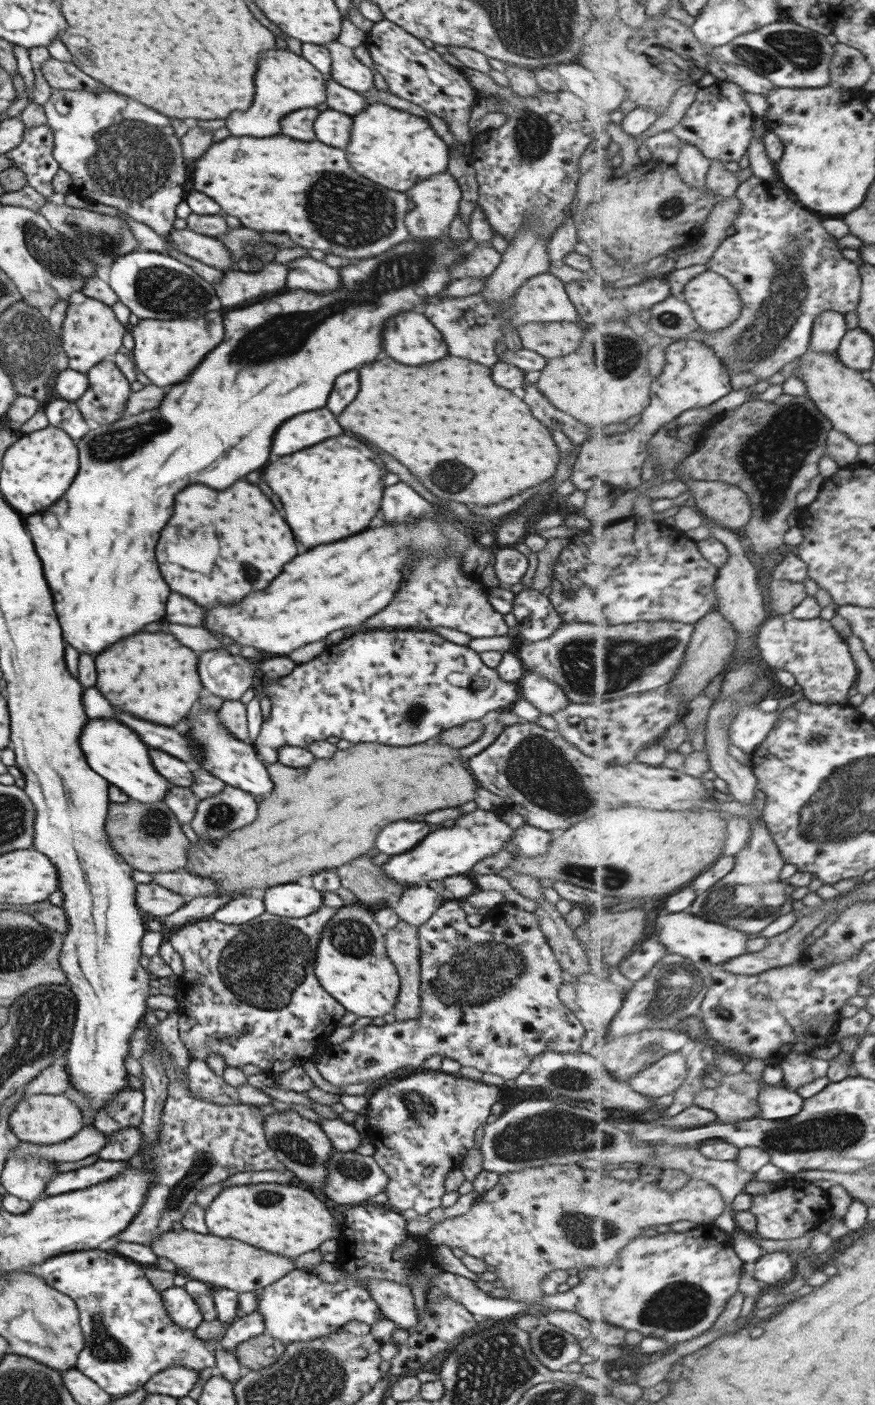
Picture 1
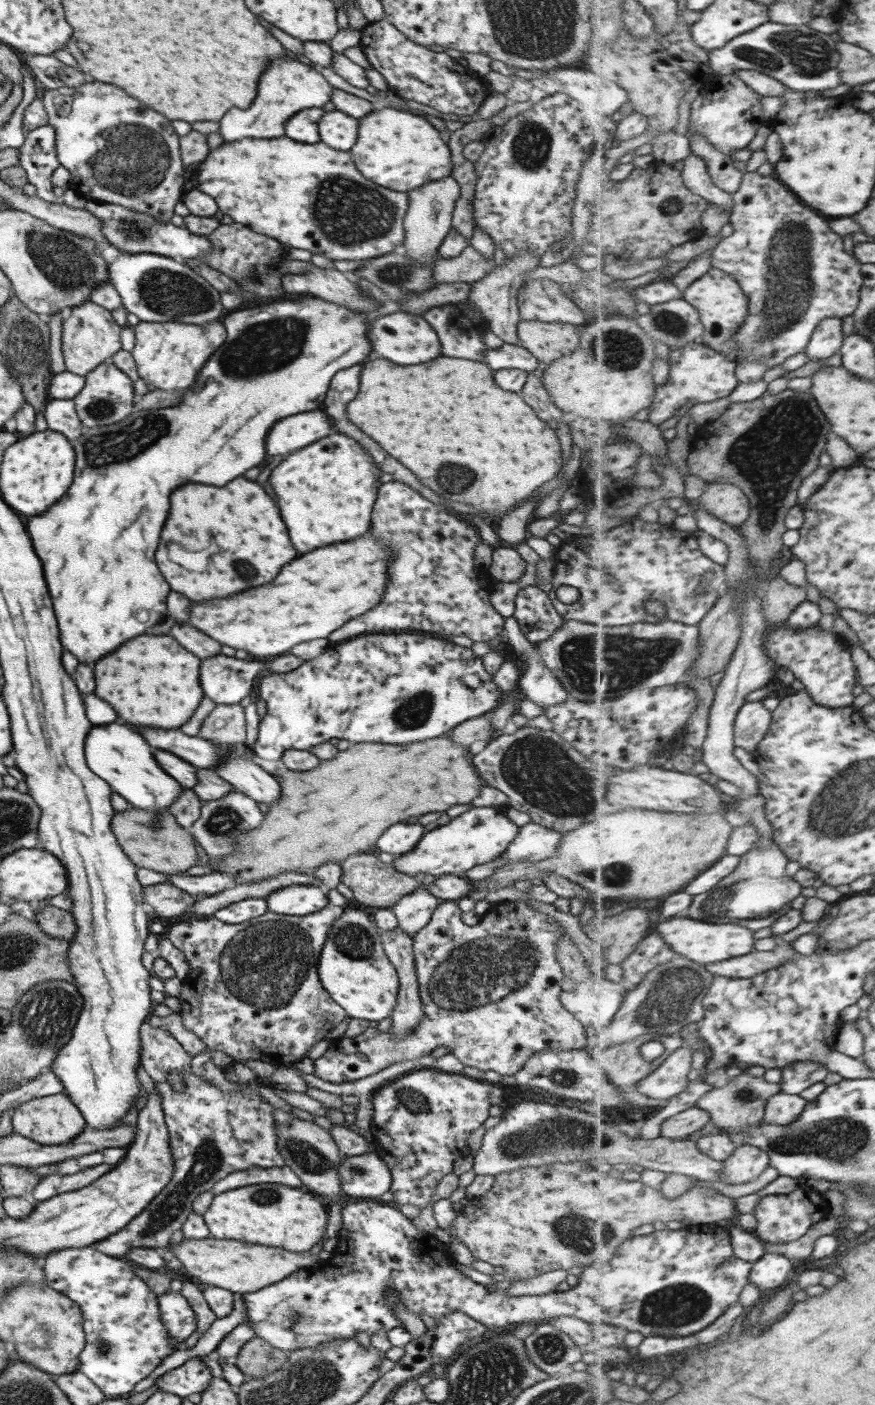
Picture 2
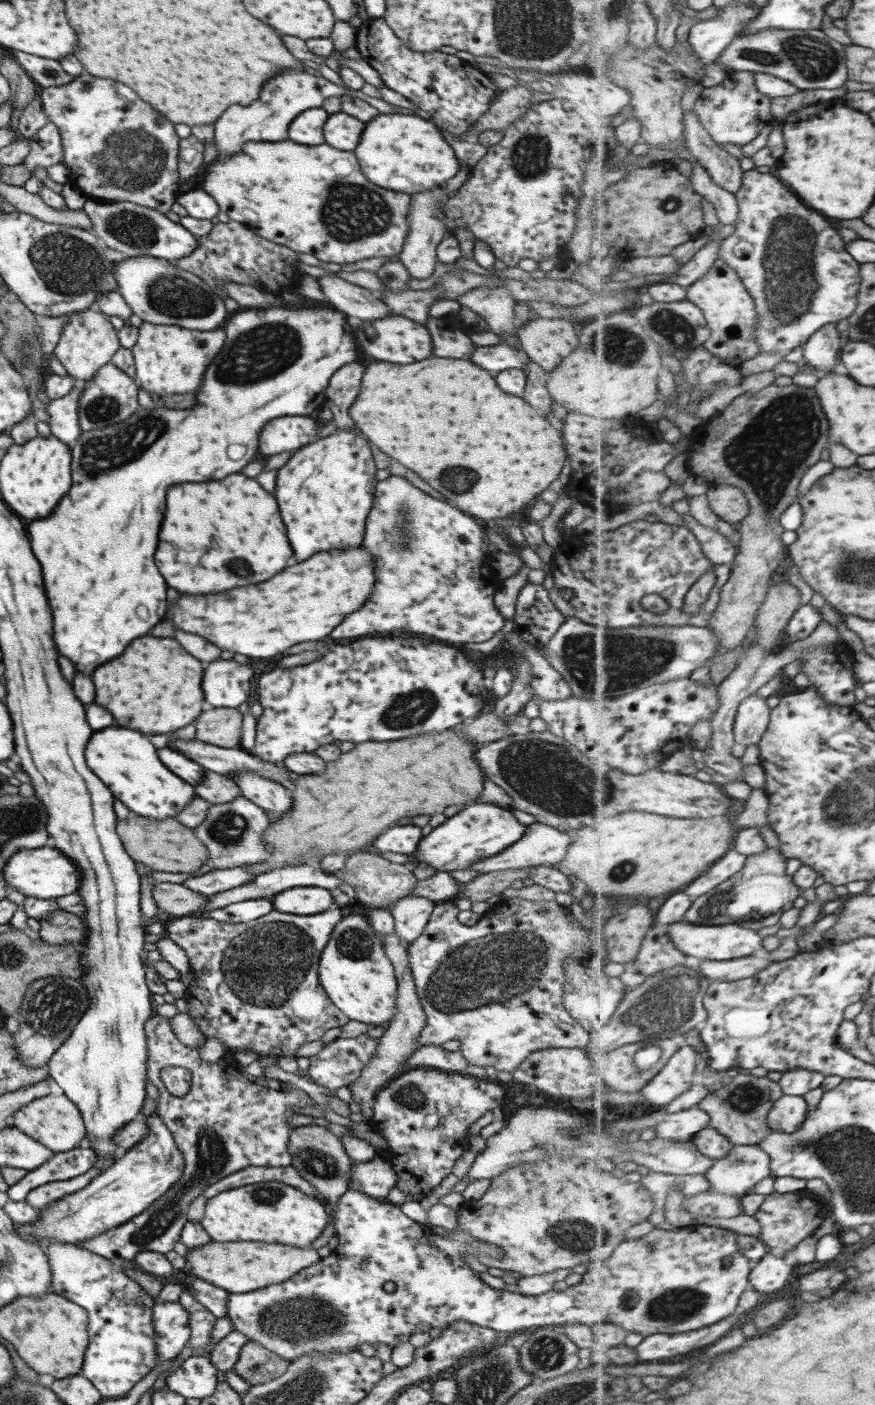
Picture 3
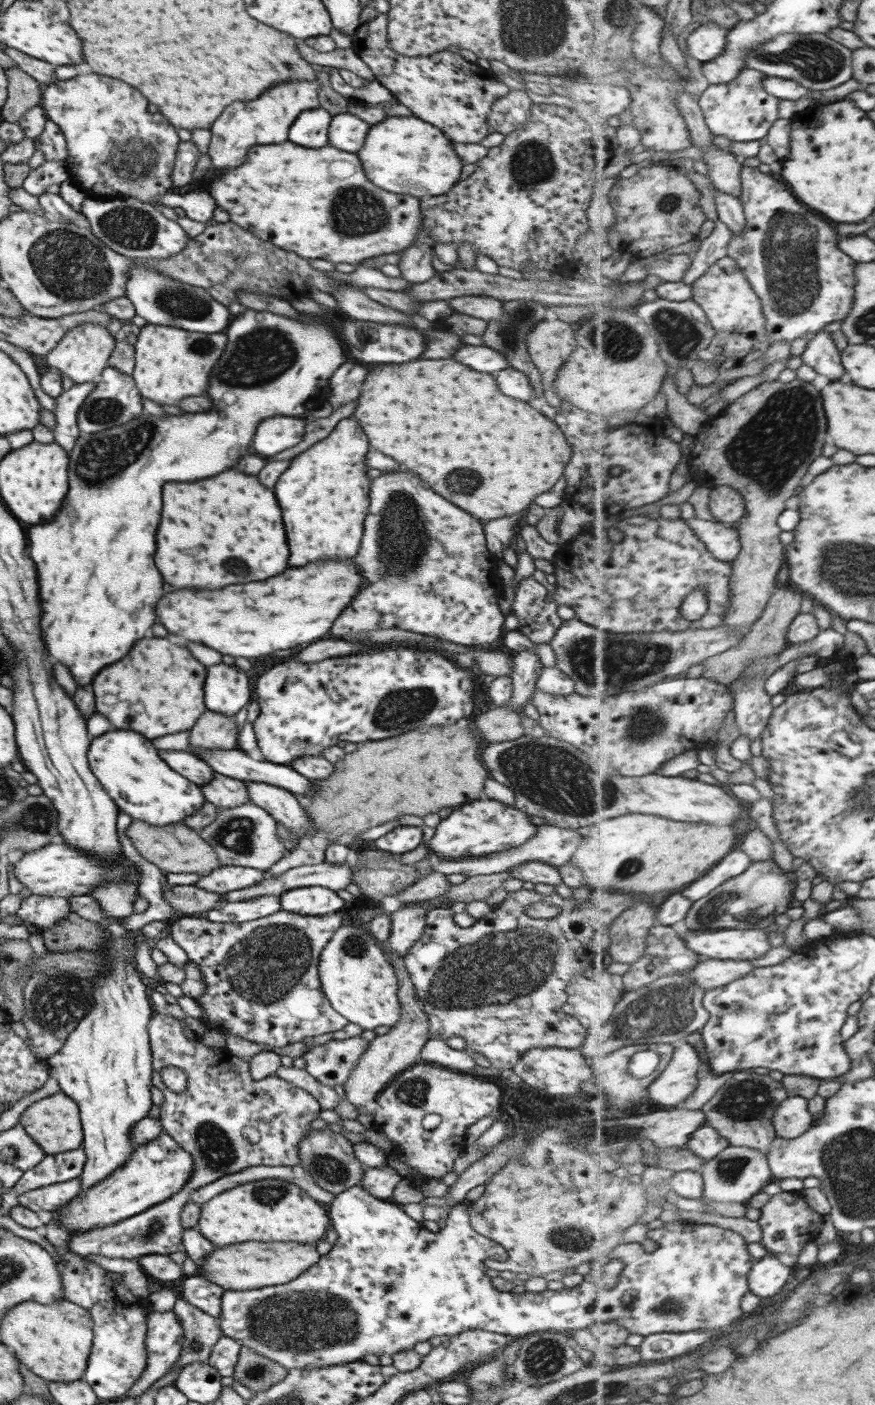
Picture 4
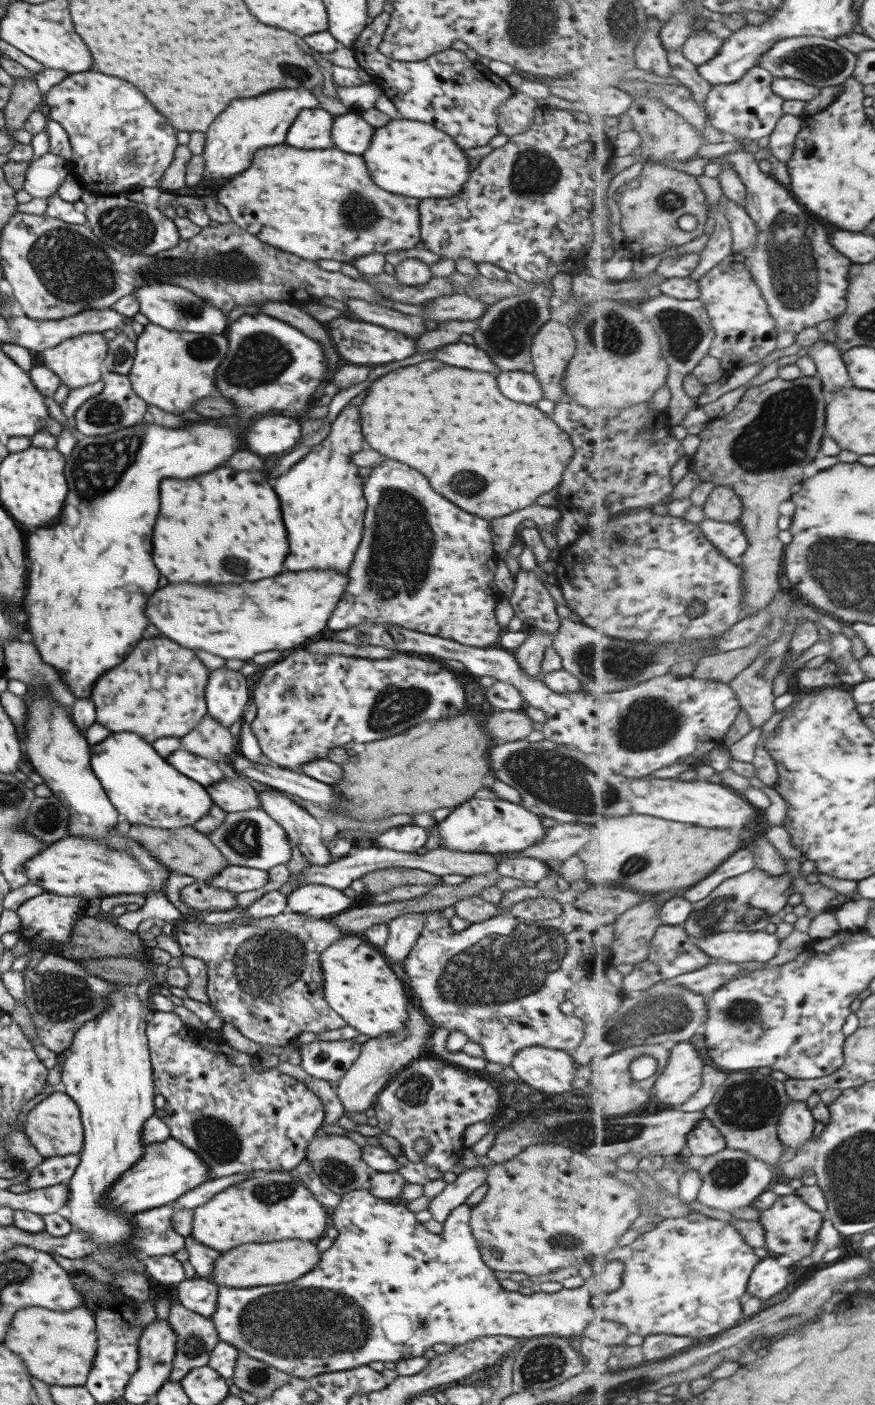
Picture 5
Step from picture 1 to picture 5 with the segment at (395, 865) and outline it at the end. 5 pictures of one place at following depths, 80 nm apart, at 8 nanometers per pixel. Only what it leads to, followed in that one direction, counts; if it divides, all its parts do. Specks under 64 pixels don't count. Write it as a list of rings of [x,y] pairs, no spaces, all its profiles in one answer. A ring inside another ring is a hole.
[[[479,794],[459,804],[457,808],[450,808],[450,813],[436,823],[438,847],[492,855],[522,851],[544,835],[545,828],[541,826],[540,820],[541,817],[518,804]]]

